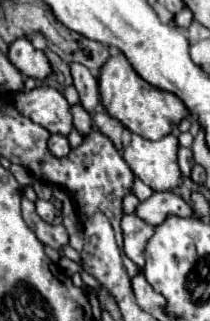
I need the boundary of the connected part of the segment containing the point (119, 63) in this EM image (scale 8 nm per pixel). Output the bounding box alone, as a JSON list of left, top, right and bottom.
[100,53,188,139]

